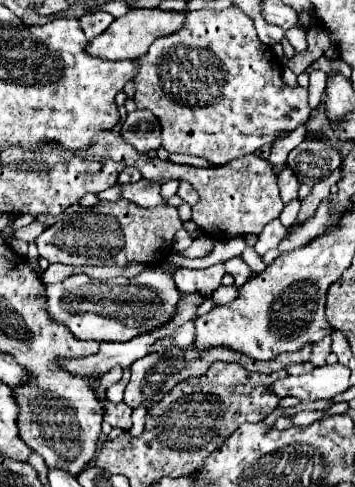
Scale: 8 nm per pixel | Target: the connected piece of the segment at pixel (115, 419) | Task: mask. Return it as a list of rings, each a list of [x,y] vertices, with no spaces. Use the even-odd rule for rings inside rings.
[[[106,400],[106,414],[104,414],[106,422],[128,432],[132,428],[130,416],[132,416],[132,408],[128,408],[126,404],[112,404],[110,400]]]

